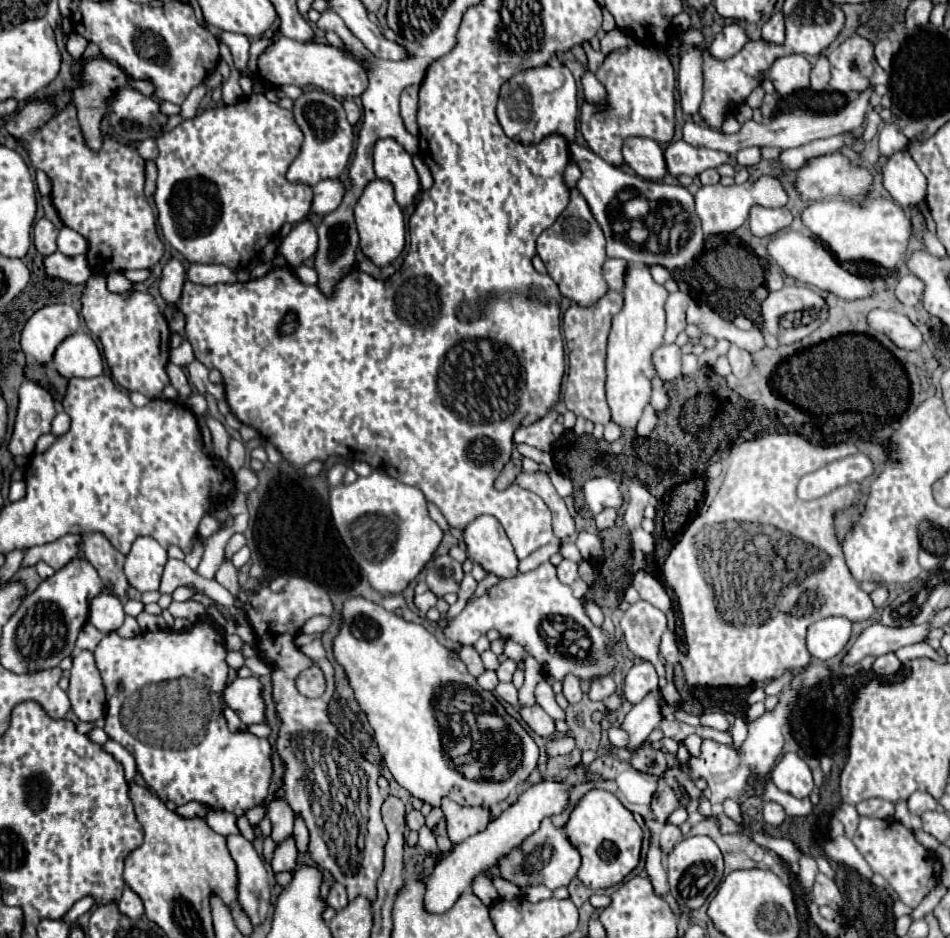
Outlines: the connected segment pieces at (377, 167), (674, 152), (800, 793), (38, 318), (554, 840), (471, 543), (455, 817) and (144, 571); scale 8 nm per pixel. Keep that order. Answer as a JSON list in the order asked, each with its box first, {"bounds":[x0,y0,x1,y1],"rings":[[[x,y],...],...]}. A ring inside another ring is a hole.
[{"bounds":[374,137,420,207],"rings":[[[392,137],[378,139],[374,145],[374,171],[378,179],[390,181],[400,207],[414,203],[420,181],[408,151]]]},{"bounds":[664,141,728,177],"rings":[[[674,141],[664,151],[670,175],[690,175],[696,177],[710,167],[728,163],[728,153],[714,151],[706,147],[692,147],[684,141]]]},{"bounds":[772,753,814,797],"rings":[[[784,753],[772,771],[772,783],[794,797],[808,797],[814,789],[810,767],[796,755]]]},{"bounds":[20,305,80,365],"rings":[[[46,305],[36,311],[24,325],[20,345],[26,355],[44,365],[52,361],[56,347],[78,329],[80,319],[70,305]]]},{"bounds":[498,819,580,889],"rings":[[[544,819],[540,829],[532,833],[516,851],[510,851],[500,859],[498,871],[500,877],[518,885],[546,885],[548,889],[566,887],[580,869],[580,853],[570,845],[568,837],[562,833],[562,829],[556,829],[550,819]]]},{"bounds":[462,515,518,577],"rings":[[[480,515],[462,531],[464,545],[468,557],[482,565],[484,571],[494,573],[498,577],[516,577],[518,557],[514,547],[500,525],[500,521],[492,515]]]},{"bounds":[440,797,490,845],"rings":[[[444,797],[440,803],[446,821],[448,821],[448,837],[454,845],[462,843],[470,835],[476,835],[484,831],[484,827],[490,821],[490,809],[484,805],[477,807],[462,807],[460,803]]]},{"bounds":[124,537,166,593],"rings":[[[138,537],[132,543],[132,549],[124,561],[124,573],[128,583],[140,593],[158,591],[166,559],[166,549],[156,539]]]}]

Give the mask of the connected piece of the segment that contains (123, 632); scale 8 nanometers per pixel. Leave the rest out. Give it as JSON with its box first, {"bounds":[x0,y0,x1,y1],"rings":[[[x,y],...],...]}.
{"bounds":[116,617,140,637],"rings":[[[126,617],[126,621],[124,621],[124,625],[116,631],[120,637],[132,637],[132,635],[138,635],[140,633],[140,627],[138,627],[138,623],[136,623],[136,619],[134,617]]]}

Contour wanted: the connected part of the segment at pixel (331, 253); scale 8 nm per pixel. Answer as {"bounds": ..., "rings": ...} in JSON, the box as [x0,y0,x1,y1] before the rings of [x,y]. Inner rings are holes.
{"bounds":[316,191,358,295],"rings":[[[348,191],[342,199],[342,205],[328,213],[322,223],[318,225],[318,237],[320,237],[320,245],[316,251],[316,271],[318,271],[318,287],[330,295],[334,285],[350,271],[350,267],[354,265],[354,253],[358,247],[358,231],[356,225],[352,225],[352,191]]]}

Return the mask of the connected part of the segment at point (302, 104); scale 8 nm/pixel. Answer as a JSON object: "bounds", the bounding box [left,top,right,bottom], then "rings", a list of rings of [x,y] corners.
{"bounds":[288,89,354,185],"rings":[[[310,89],[300,99],[296,99],[292,113],[304,133],[304,143],[302,143],[300,155],[294,159],[294,163],[288,169],[288,179],[316,185],[326,177],[332,177],[332,179],[340,177],[340,173],[348,165],[352,147],[354,147],[354,129],[346,119],[342,103],[330,93]]]}

